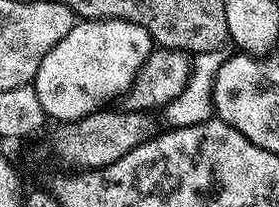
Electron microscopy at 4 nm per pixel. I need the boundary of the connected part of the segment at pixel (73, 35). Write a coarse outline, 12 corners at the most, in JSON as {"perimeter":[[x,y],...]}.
{"perimeter":[[82,20],[32,86],[77,122],[125,97],[152,50],[144,26]]}

